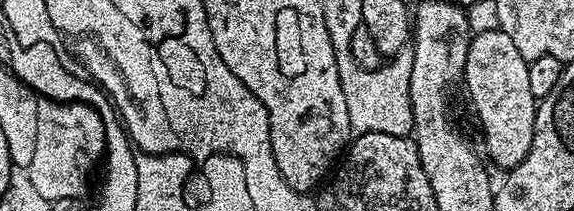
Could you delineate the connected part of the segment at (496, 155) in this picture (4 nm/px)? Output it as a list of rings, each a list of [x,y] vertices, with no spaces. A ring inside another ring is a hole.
[[[480,30],[472,35],[463,78],[467,80],[471,100],[485,128],[485,144],[492,160],[504,170],[523,162],[535,135],[537,100],[529,88],[529,63],[521,56],[513,40],[504,30]]]

